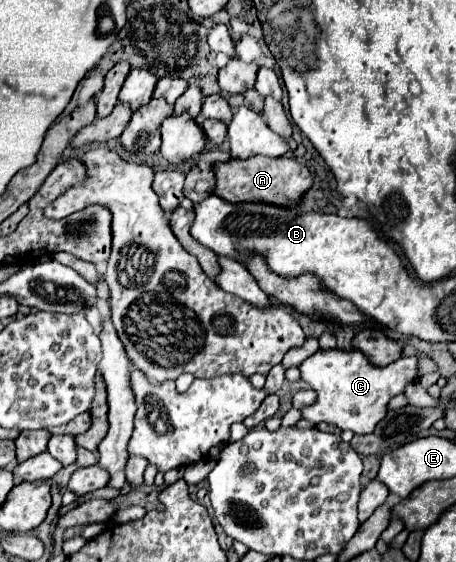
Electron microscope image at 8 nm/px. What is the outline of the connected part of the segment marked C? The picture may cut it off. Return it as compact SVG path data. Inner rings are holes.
M318 350L300 364L302 380L316 392L316 402L302 408L302 416L314 424L328 422L354 434L370 434L386 416L388 402L402 394L404 388L416 380L418 358L404 356L388 366L374 366L360 350ZM334 356L340 356L334 360Z

